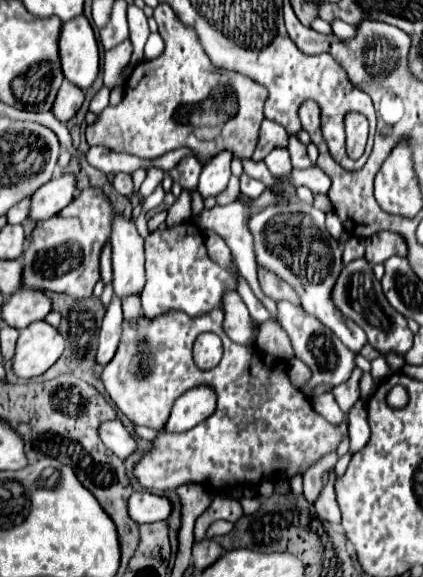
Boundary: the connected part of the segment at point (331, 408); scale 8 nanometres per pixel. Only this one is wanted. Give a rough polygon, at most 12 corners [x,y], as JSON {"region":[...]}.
{"region":[[332,393],[312,399],[314,409],[320,411],[330,423],[340,423],[340,411]]}

